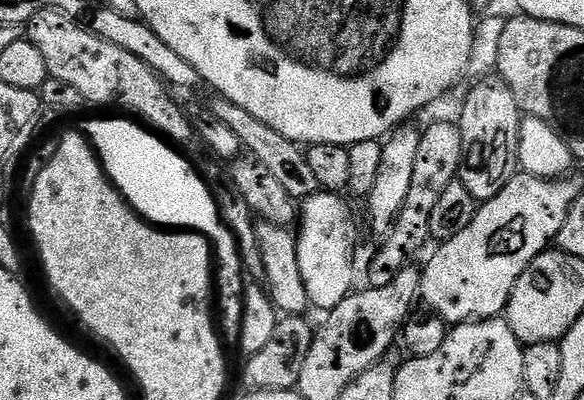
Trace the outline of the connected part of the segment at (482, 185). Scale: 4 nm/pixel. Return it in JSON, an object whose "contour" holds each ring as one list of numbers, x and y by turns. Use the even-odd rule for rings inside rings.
{"contour":[[499,78,484,80,468,92,460,108,460,133,462,134,462,162,459,183,470,190,478,202,494,198,518,172,518,138,522,113,510,86]]}

